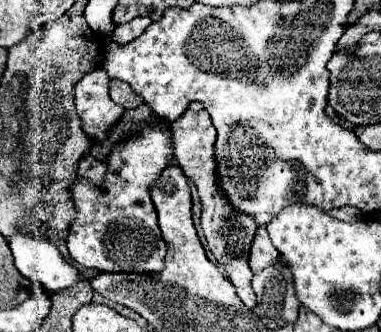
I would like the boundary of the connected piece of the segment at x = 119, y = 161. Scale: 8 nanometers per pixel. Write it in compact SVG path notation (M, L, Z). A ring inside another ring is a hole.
M164 124L146 126L140 134L120 144L108 158L108 174L102 188L78 178L74 184L76 220L70 226L68 252L86 268L100 272L158 274L164 270L166 242L156 224L150 186L172 160L170 130Z

